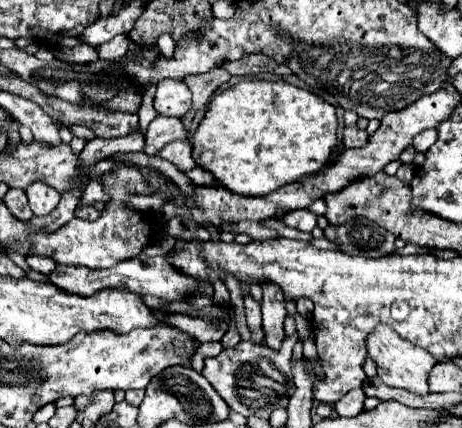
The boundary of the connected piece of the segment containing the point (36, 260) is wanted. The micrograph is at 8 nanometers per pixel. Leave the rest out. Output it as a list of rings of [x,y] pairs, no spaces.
[[[29,254],[25,256],[27,264],[31,270],[35,272],[41,272],[41,274],[51,274],[53,268],[55,268],[55,262],[49,258],[49,256],[41,256],[41,254]]]

